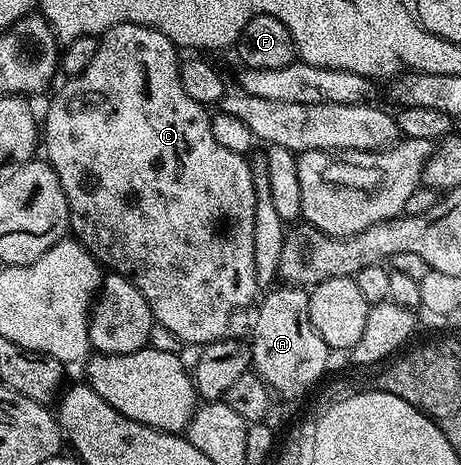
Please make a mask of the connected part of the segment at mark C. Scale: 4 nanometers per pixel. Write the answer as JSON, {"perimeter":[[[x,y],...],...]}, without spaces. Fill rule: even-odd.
{"perimeter":[[[142,24],[111,26],[101,33],[99,50],[95,50],[95,58],[88,64],[87,70],[78,76],[68,77],[64,81],[66,84],[54,94],[45,112],[45,120],[43,116],[43,156],[55,174],[59,174],[63,194],[69,203],[69,227],[77,243],[83,245],[97,259],[97,263],[110,273],[126,276],[137,287],[139,294],[147,298],[147,306],[151,306],[154,321],[160,327],[162,324],[171,335],[178,336],[182,345],[204,346],[213,340],[222,339],[228,333],[225,331],[233,315],[249,303],[252,305],[259,296],[255,278],[255,182],[250,161],[244,155],[227,150],[215,142],[210,113],[206,105],[195,102],[195,98],[190,98],[187,90],[183,90],[183,82],[179,78],[180,69],[177,45],[159,30]]]}

